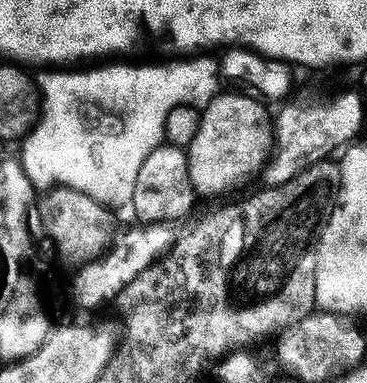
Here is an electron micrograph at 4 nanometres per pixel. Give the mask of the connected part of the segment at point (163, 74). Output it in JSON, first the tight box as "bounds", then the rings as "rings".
{"bounds":[20,53,220,209],"rings":[[[198,53],[193,57],[174,57],[178,59],[174,59],[171,63],[110,63],[114,61],[106,61],[103,67],[94,67],[98,65],[90,65],[87,71],[78,71],[82,69],[46,69],[42,76],[36,79],[36,91],[40,96],[40,110],[37,112],[36,122],[33,127],[31,127],[30,131],[24,138],[21,140],[20,146],[22,146],[22,152],[20,152],[20,158],[22,161],[22,168],[24,169],[24,173],[30,179],[31,183],[34,184],[35,188],[38,189],[49,189],[55,185],[60,187],[71,187],[72,189],[76,189],[80,193],[84,193],[88,197],[92,197],[98,203],[104,204],[106,207],[111,209],[117,209],[117,207],[127,206],[132,204],[132,193],[136,190],[136,177],[140,174],[140,165],[144,165],[144,157],[148,157],[148,153],[152,153],[152,149],[156,149],[157,147],[163,146],[164,140],[166,138],[166,134],[164,133],[164,117],[168,117],[168,109],[176,109],[176,105],[192,105],[196,108],[201,108],[203,105],[210,102],[211,99],[214,98],[215,95],[219,94],[220,87],[218,87],[218,83],[220,84],[220,63],[217,58],[209,59],[209,54],[206,53]]]}

